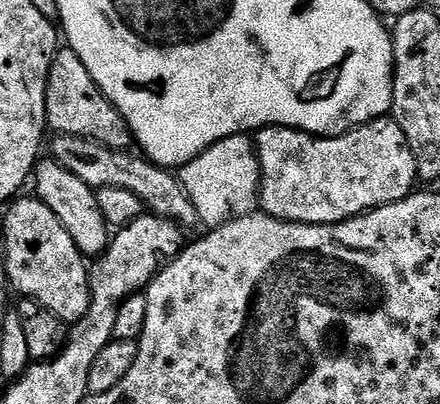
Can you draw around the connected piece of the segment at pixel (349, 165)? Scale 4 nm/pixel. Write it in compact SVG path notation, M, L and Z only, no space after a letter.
M391 116L358 125L349 133L317 137L301 129L272 125L255 134L256 156L260 159L259 208L279 221L297 221L303 225L337 225L362 213L370 213L395 201L403 201L417 184L416 156L408 146L402 127Z

